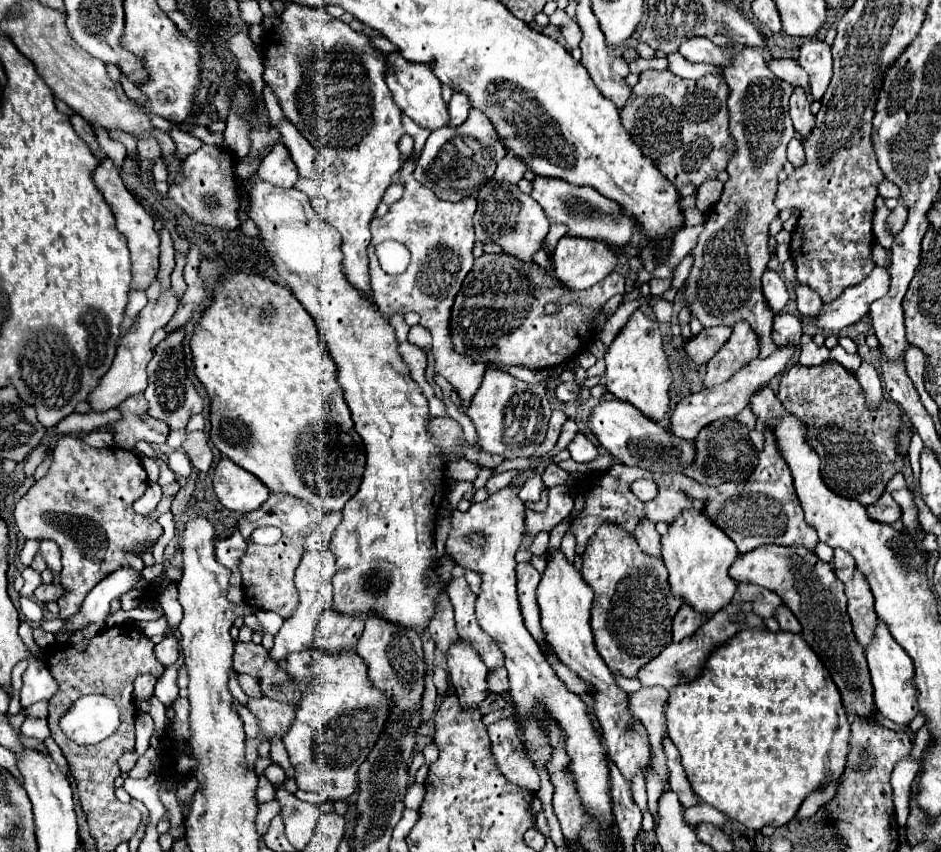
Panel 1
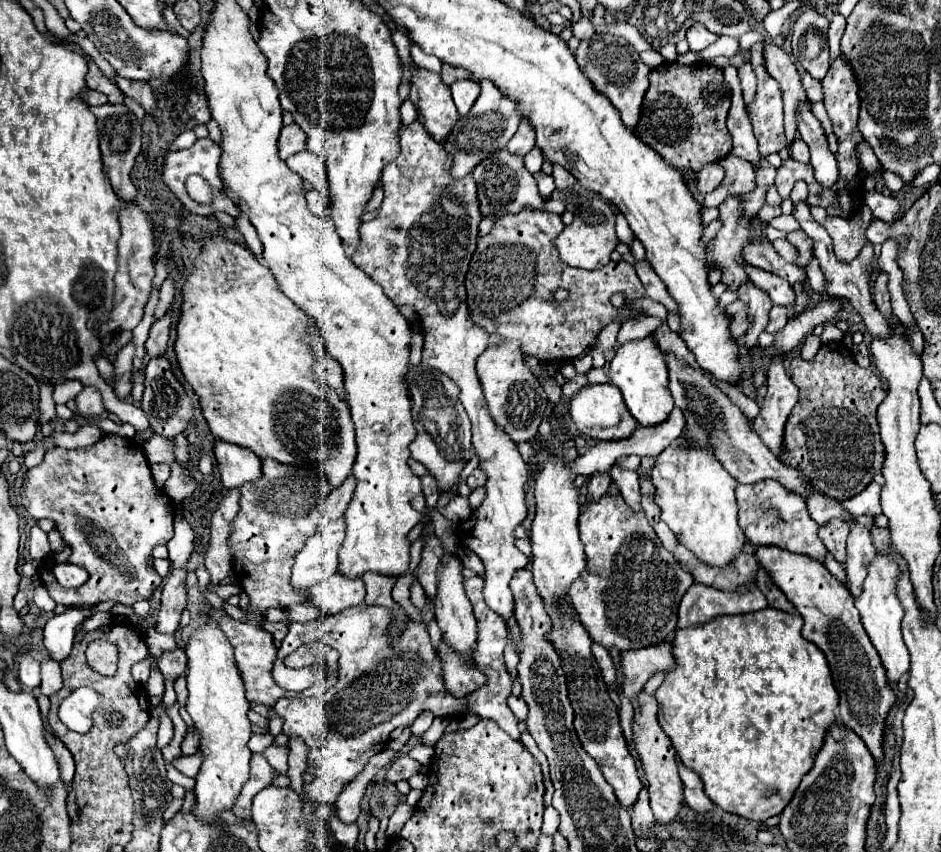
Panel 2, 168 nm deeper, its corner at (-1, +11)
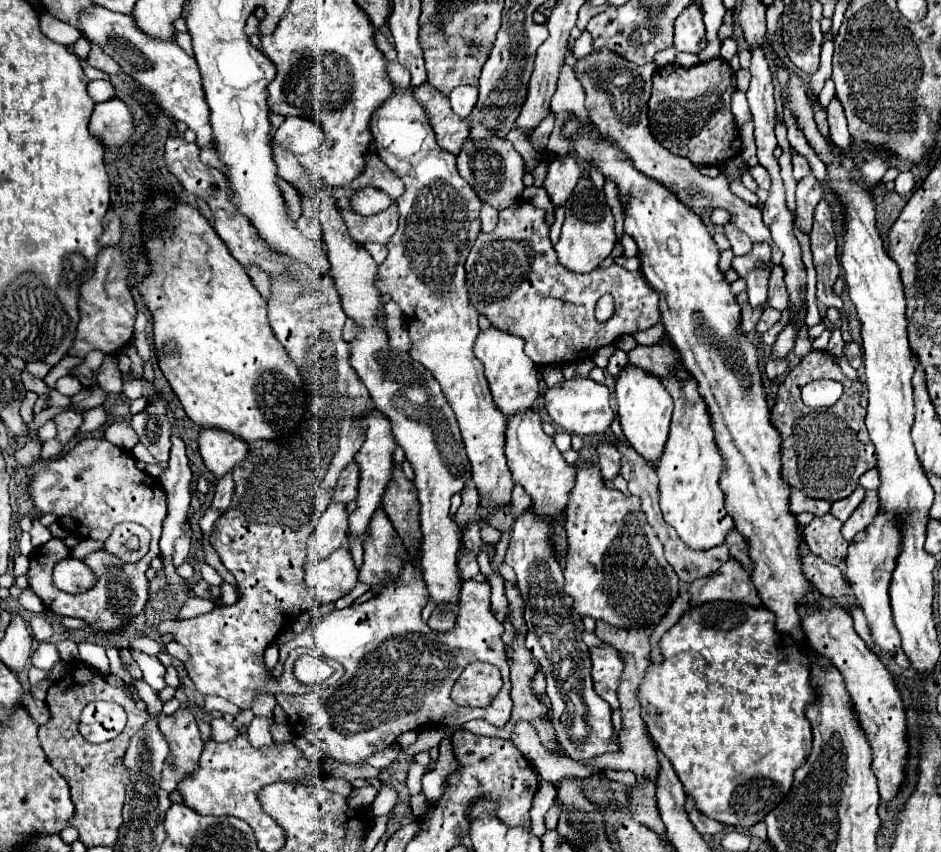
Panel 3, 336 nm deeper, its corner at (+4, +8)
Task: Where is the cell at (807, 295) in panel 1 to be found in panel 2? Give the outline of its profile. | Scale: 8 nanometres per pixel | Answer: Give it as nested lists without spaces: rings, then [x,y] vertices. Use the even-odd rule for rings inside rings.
[[[757,240],[757,242],[745,244],[743,246],[743,258],[747,264],[753,264],[755,268],[767,270],[767,272],[777,274],[781,278],[787,278],[789,284],[799,282],[799,278],[803,278],[803,280],[807,278],[805,272],[795,270],[793,264],[785,262],[767,240]]]

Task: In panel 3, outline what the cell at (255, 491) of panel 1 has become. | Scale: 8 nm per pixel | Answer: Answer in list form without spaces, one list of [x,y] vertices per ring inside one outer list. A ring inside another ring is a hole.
[[[202,429],[198,445],[204,465],[208,467],[208,471],[212,471],[216,479],[232,473],[234,465],[242,463],[248,453],[248,445],[242,439],[220,429]]]

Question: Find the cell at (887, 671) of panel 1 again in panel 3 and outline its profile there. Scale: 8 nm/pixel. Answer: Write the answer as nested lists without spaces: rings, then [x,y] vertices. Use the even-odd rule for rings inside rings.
[[[880,513],[870,523],[870,527],[866,529],[866,539],[860,543],[852,543],[848,547],[848,557],[846,557],[846,565],[848,565],[846,577],[852,583],[852,591],[860,603],[860,607],[866,613],[866,621],[868,621],[868,629],[870,629],[870,635],[874,639],[874,645],[888,655],[896,655],[896,651],[902,647],[902,639],[900,639],[900,633],[894,625],[890,599],[888,599],[890,575],[894,571],[894,563],[896,563],[898,549],[900,549],[900,537],[898,535],[900,533],[898,533],[894,521],[886,519]]]

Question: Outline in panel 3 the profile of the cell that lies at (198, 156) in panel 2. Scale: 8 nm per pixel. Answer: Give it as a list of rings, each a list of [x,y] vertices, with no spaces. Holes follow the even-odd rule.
[[[172,131],[166,141],[164,161],[168,171],[176,175],[188,193],[208,203],[214,213],[214,229],[234,257],[244,267],[258,265],[272,275],[272,297],[268,301],[270,327],[298,365],[306,391],[312,393],[312,407],[318,405],[320,421],[318,429],[314,429],[316,435],[298,431],[298,435],[286,443],[252,443],[248,457],[232,471],[236,483],[232,507],[214,523],[210,545],[218,551],[224,567],[236,577],[240,601],[230,607],[214,607],[210,613],[192,619],[170,619],[158,625],[160,633],[170,633],[176,643],[186,647],[188,661],[184,667],[200,693],[228,699],[240,709],[252,709],[254,697],[260,693],[304,695],[308,691],[294,677],[274,677],[264,669],[264,649],[274,642],[278,631],[292,625],[300,613],[344,595],[338,591],[312,591],[304,581],[302,559],[306,555],[306,541],[324,511],[322,505],[330,505],[340,471],[354,459],[362,445],[360,417],[366,407],[372,405],[372,399],[350,365],[350,345],[342,339],[346,313],[330,279],[318,277],[306,267],[300,269],[308,277],[306,281],[314,283],[326,299],[308,295],[302,285],[294,285],[288,273],[284,273],[288,271],[286,259],[270,251],[252,223],[236,211],[226,197],[228,183],[224,175],[202,163],[198,153],[196,143],[188,143],[182,135]]]

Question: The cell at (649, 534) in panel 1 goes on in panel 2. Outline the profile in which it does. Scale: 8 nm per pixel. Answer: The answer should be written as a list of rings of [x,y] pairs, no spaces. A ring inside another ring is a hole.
[[[613,464],[609,470],[611,482],[619,488],[623,500],[635,508],[635,512],[641,510],[641,492],[639,492],[639,476],[635,470],[623,470],[619,464]]]

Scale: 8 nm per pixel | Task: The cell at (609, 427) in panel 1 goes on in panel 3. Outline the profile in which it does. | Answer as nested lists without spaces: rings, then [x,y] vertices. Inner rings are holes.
[[[570,379],[562,385],[556,385],[546,391],[544,405],[550,419],[570,435],[604,435],[614,423],[614,409],[610,405],[610,391],[606,385],[596,383],[592,379]]]

